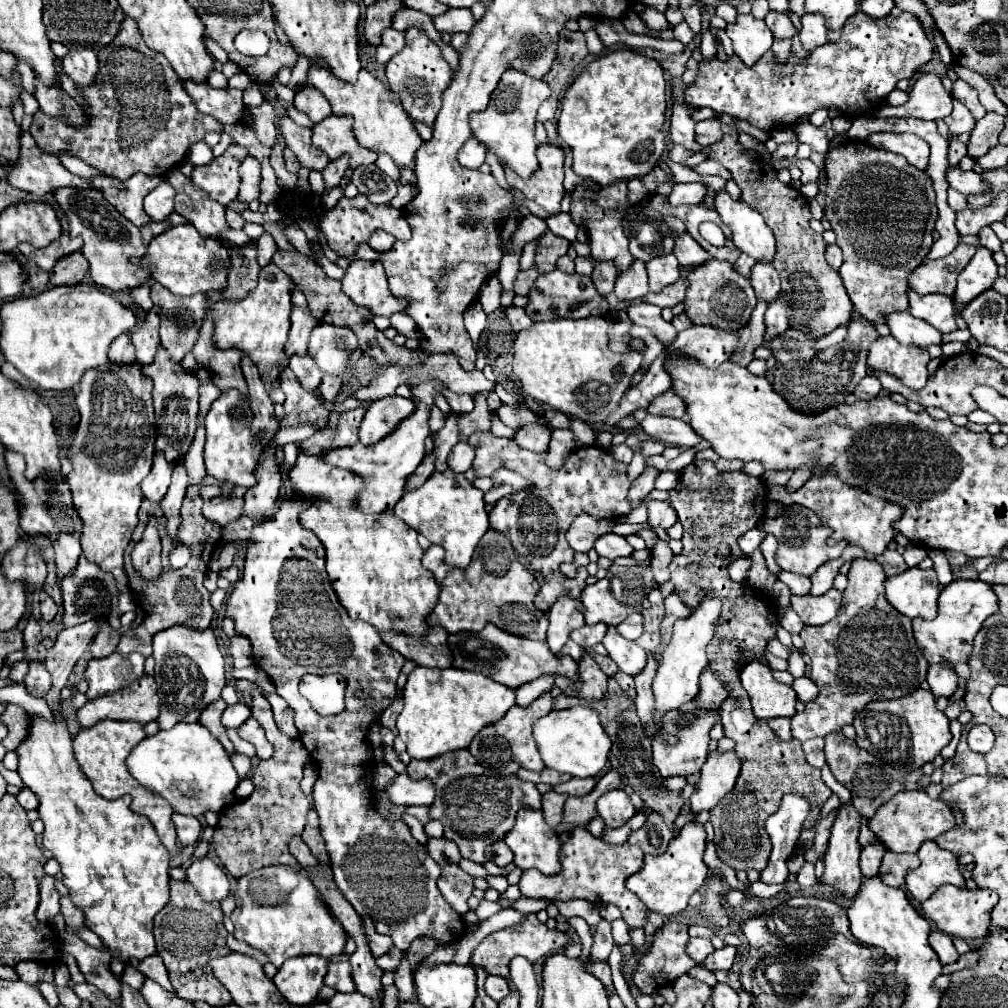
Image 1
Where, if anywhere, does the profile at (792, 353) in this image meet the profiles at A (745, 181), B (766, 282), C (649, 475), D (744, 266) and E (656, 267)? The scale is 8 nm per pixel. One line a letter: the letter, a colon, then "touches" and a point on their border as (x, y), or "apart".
A: touches (804, 330)
B: apart
C: apart
D: apart
E: apart

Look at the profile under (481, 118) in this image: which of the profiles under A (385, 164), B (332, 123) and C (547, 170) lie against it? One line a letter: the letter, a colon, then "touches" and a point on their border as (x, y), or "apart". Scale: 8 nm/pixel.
A: apart
B: apart
C: touches (519, 174)

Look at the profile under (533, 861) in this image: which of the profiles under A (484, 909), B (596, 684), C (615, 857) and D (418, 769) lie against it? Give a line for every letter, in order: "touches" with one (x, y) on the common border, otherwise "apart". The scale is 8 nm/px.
A: apart
B: apart
C: touches (550, 874)
D: touches (517, 813)

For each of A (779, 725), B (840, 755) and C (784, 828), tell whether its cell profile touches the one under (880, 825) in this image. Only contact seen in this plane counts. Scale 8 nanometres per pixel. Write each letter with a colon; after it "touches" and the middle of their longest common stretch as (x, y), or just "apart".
A: apart
B: touches (893, 797)
C: apart

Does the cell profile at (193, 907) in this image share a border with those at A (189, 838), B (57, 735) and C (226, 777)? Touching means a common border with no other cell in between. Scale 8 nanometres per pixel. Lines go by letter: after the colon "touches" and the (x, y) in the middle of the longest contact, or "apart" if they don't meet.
A: apart
B: touches (159, 912)
C: apart

